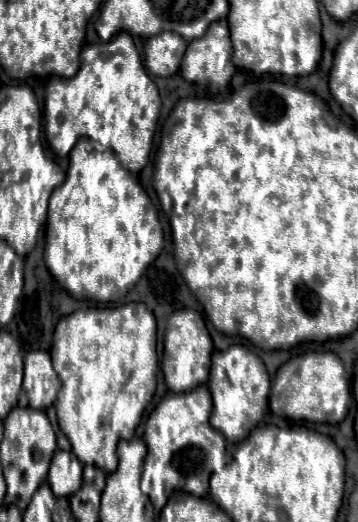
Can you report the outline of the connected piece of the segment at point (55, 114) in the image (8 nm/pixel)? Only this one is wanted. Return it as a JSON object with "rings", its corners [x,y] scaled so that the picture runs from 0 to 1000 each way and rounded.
{"rings":[[[335,63],[302,82],[240,86],[223,105],[223,136],[207,148],[140,149],[128,170],[128,197],[123,197],[128,270],[140,274],[156,297],[184,301],[207,282],[207,274],[218,274],[223,266],[257,266],[285,285],[318,285],[341,320],[380,335],[413,308],[425,285],[425,262],[436,251],[436,232],[447,220],[447,201],[453,193],[441,170],[430,155],[413,148],[369,71],[358,63]]]}

